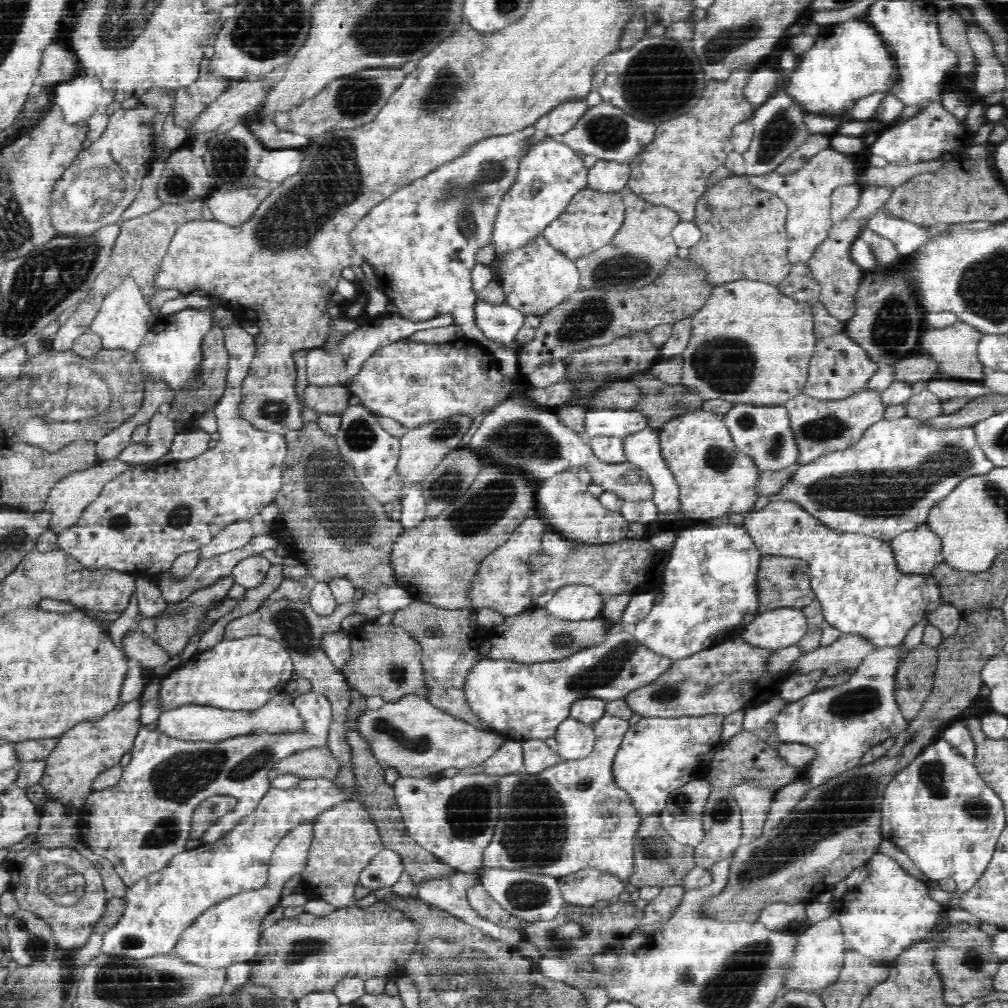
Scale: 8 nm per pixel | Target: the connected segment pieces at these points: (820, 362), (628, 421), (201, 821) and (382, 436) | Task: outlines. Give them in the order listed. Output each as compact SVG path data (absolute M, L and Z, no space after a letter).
M836 335L817 341L810 358L803 394L817 400L846 399L850 395L867 389L870 377L881 367L872 361L866 351L847 335Z
M588 408L583 428L589 440L598 436L624 437L647 428L647 421L634 409Z
M212 794L204 798L192 812L190 820L189 838L192 840L200 839L218 818L222 818L228 812L232 812L238 806L238 798L231 794Z
M360 404L346 406L340 414L341 426L335 438L343 460L351 466L364 488L380 503L400 500L406 488L405 477L398 469L400 464L401 438L382 429L375 413Z

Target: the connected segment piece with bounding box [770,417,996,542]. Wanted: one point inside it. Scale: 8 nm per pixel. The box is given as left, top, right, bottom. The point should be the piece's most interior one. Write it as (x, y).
(883, 486)

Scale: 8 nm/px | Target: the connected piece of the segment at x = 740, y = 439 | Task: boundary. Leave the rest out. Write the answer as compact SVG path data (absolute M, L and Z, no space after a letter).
M734 404L726 415L722 416L724 425L730 432L737 450L752 457L760 470L776 471L793 466L798 459L798 449L790 429L787 409L783 405Z

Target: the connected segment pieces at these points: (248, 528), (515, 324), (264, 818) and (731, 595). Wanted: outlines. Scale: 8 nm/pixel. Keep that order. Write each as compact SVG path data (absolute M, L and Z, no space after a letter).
M251 517L240 518L218 532L210 543L201 547L201 556L210 558L210 556L242 548L251 542L254 536L254 524Z
M477 301L475 306L477 325L488 338L498 342L514 341L518 330L524 326L524 314L517 308L504 304Z
M325 776L300 777L299 783L290 789L270 787L262 796L258 806L250 814L242 816L234 828L224 833L220 839L174 854L164 869L156 870L134 882L134 885L127 886L125 896L122 898L125 901L124 912L114 922L114 926L102 934L102 952L132 956L132 958L146 958L152 954L170 952L174 949L182 930L186 926L190 926L190 922L200 912L226 898L266 885L273 852L291 830L304 823L310 823L313 826L318 816L325 813L326 810L333 809L338 804L352 801L354 798L356 798L356 794L352 784L339 782L338 785L337 779Z
M692 526L679 532L670 548L671 557L663 574L663 598L635 626L636 640L649 646L658 654L674 660L686 658L726 641L740 638L746 624L750 624L759 613L760 595L758 573L761 569L762 553L743 526Z

